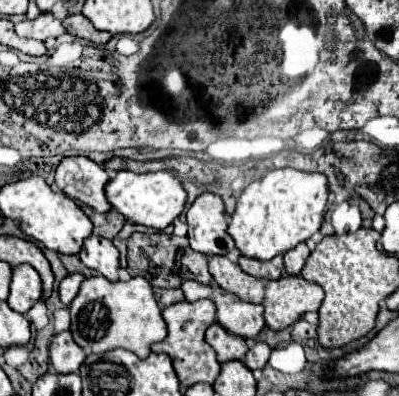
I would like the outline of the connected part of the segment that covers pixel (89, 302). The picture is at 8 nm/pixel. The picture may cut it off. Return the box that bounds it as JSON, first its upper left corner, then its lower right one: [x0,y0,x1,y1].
[70,276,166,358]

